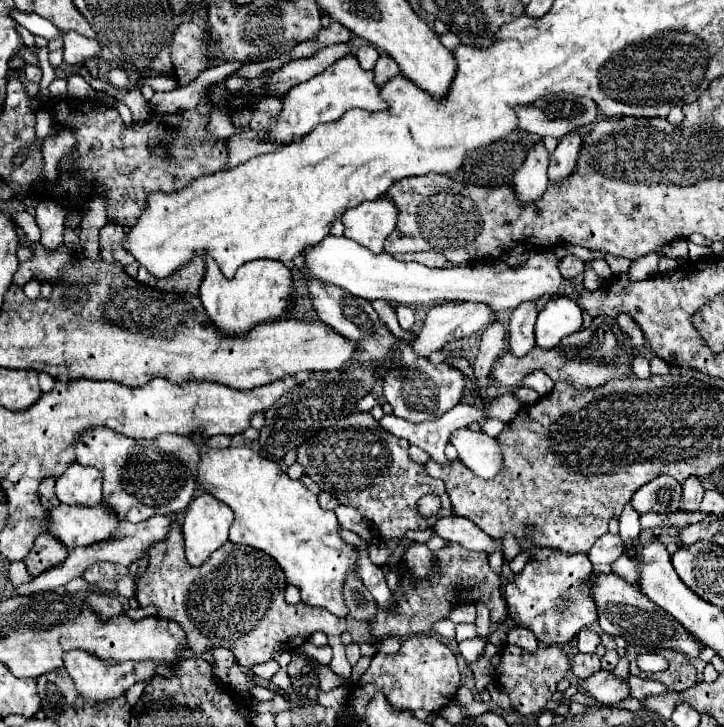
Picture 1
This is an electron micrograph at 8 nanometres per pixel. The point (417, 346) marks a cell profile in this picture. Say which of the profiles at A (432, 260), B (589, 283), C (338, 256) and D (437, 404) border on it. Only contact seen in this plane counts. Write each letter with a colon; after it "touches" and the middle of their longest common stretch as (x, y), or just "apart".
A: apart
B: apart
C: touches (464, 301)
D: touches (415, 353)

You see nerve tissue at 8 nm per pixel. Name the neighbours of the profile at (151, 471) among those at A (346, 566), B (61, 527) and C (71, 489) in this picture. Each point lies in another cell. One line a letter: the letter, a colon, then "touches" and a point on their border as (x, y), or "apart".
A: touches (199, 460)
B: touches (110, 511)
C: touches (99, 472)

